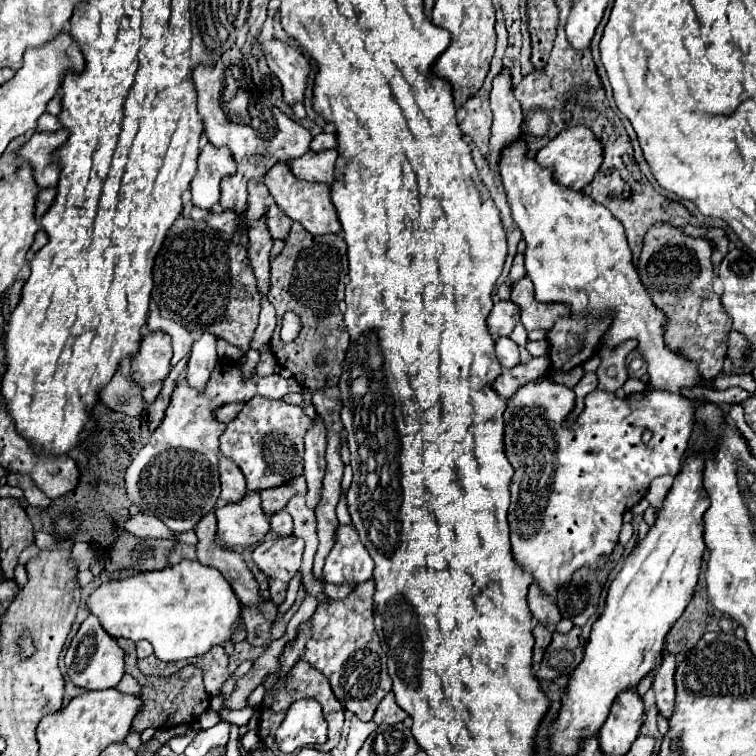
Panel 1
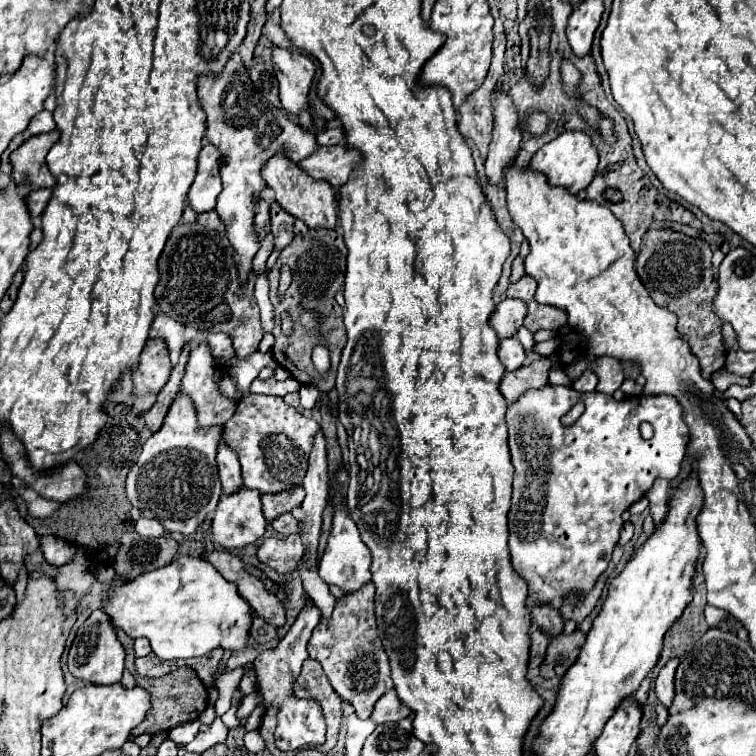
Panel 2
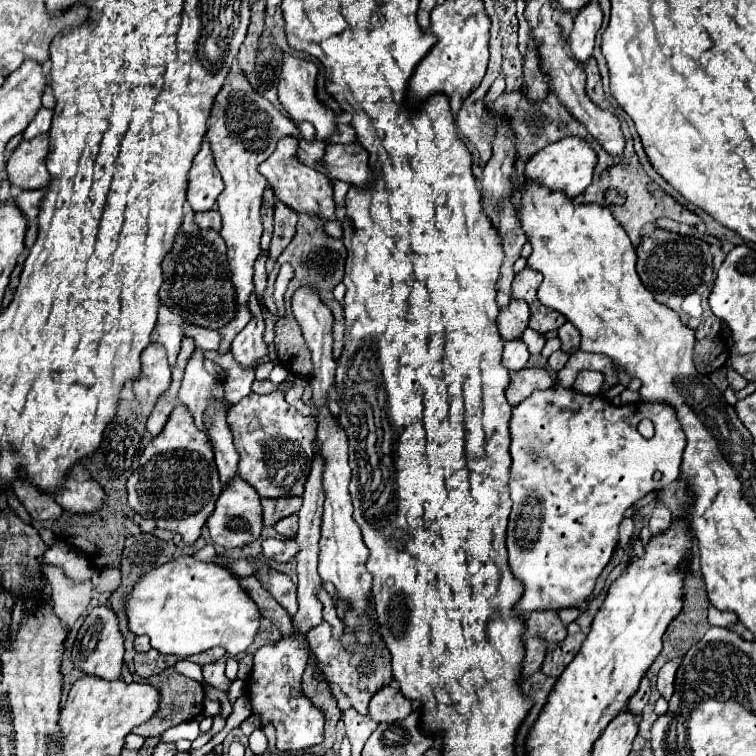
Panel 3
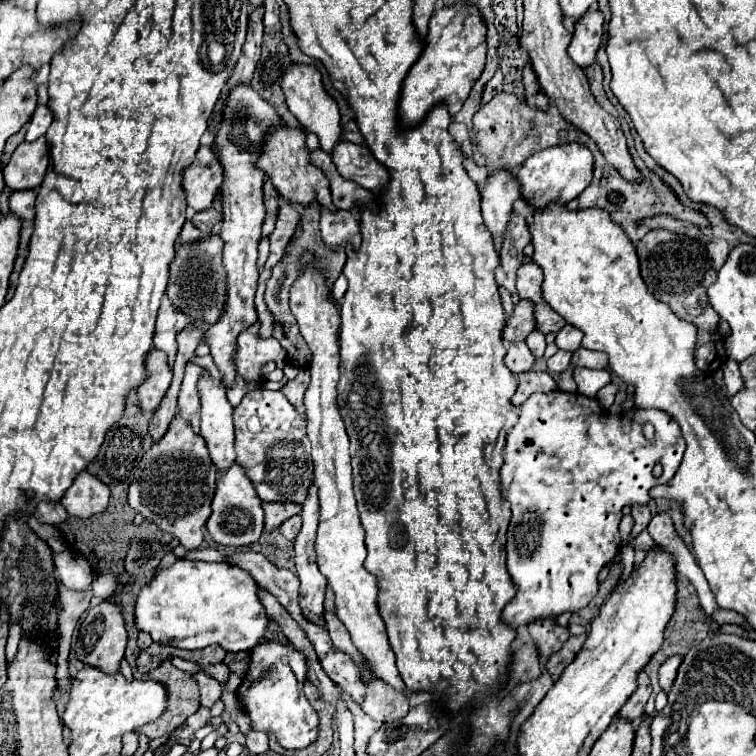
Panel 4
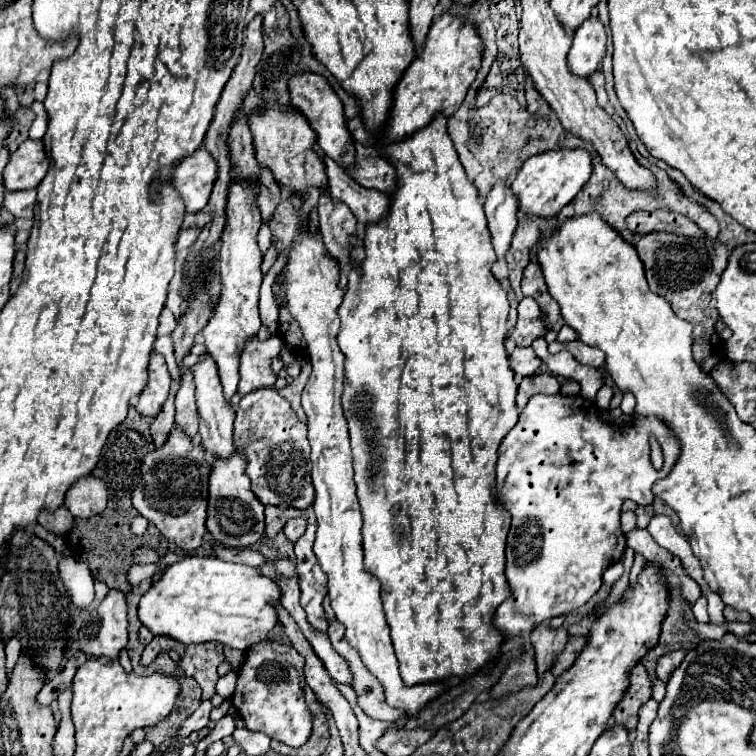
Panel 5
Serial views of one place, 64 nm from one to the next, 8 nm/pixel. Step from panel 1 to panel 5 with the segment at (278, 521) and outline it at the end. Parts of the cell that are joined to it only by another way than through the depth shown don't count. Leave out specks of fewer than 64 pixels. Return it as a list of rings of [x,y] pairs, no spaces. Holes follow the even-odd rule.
[[[304,516],[292,518],[292,520],[286,522],[286,526],[284,526],[282,532],[284,532],[292,542],[296,542],[296,540],[300,538],[300,534],[304,534],[304,526],[306,526],[306,518],[304,518]]]

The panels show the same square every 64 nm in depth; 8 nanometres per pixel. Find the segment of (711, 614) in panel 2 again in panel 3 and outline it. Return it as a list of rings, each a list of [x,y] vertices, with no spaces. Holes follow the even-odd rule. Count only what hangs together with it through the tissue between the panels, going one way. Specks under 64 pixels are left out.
[[[708,606],[708,622],[712,626],[732,626],[738,620],[736,620],[736,616],[732,612],[720,612],[720,610]]]

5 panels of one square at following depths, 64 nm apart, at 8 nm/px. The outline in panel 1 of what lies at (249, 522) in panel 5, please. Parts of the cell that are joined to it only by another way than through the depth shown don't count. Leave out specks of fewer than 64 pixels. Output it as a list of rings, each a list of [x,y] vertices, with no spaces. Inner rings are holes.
[[[246,494],[244,502],[238,502],[236,506],[222,506],[216,510],[218,518],[218,538],[226,546],[252,546],[264,540],[264,536],[270,532],[268,516],[264,514],[260,506],[260,494]]]

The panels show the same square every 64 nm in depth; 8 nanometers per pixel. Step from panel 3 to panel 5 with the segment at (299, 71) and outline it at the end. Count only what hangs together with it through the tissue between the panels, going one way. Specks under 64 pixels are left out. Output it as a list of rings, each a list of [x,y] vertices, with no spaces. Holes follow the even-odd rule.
[[[314,72],[294,74],[288,80],[288,92],[290,92],[290,106],[294,110],[298,110],[300,114],[304,114],[304,118],[310,124],[310,128],[318,134],[318,144],[324,150],[324,154],[334,158],[342,166],[352,162],[354,148],[352,148],[352,136],[348,134],[348,128],[346,128],[344,108],[342,108],[340,98],[336,96],[336,92],[326,82],[326,78],[320,76],[320,74],[314,74]]]

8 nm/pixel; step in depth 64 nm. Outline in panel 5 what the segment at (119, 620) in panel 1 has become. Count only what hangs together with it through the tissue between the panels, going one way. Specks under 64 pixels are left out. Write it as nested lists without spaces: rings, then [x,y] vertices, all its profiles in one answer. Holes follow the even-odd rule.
[[[186,556],[168,566],[158,582],[140,598],[138,618],[154,636],[170,636],[182,644],[220,642],[248,650],[278,624],[274,604],[280,600],[276,580],[260,576],[250,566],[210,556]]]

